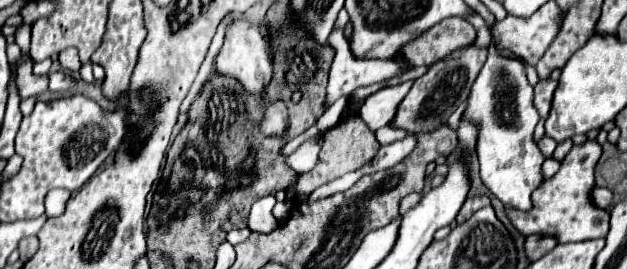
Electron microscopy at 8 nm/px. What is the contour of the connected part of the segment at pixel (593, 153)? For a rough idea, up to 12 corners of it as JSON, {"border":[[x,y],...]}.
{"border":[[596,140],[572,146],[560,172],[532,194],[508,208],[524,234],[582,242],[608,234],[592,206]]}

